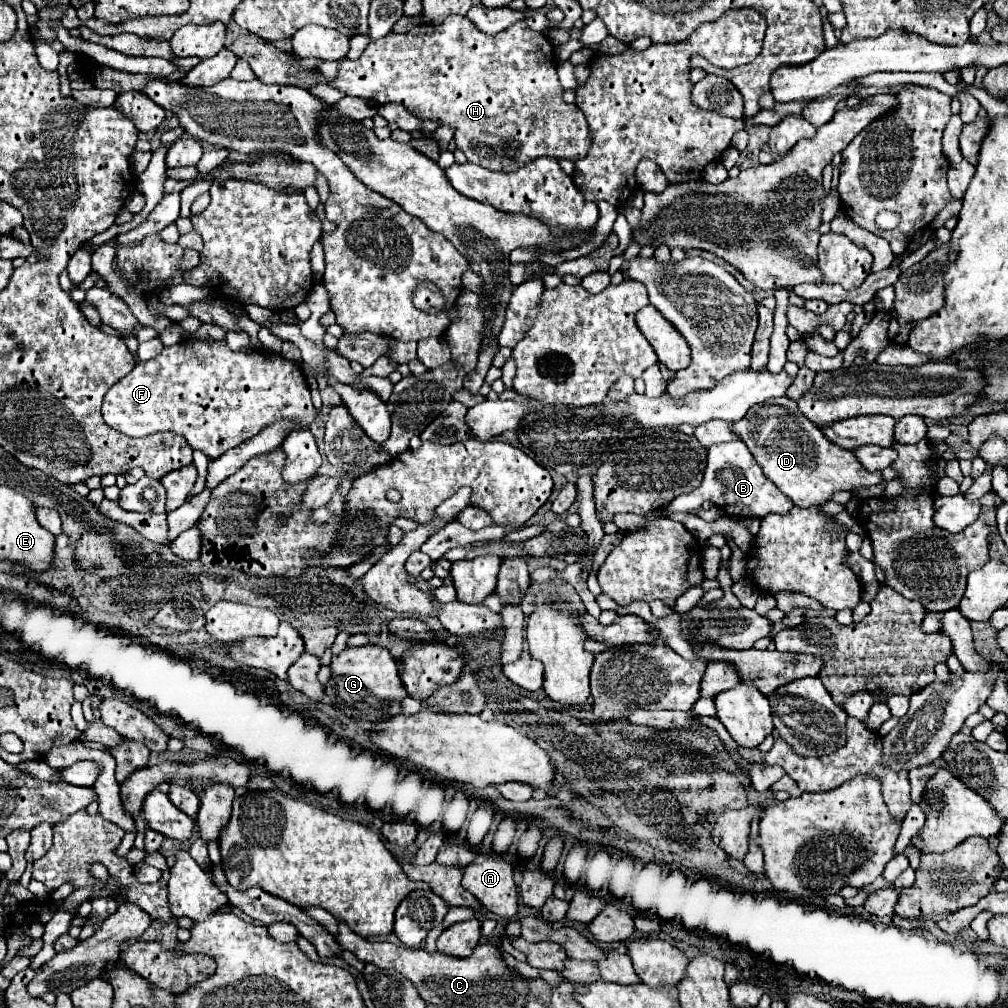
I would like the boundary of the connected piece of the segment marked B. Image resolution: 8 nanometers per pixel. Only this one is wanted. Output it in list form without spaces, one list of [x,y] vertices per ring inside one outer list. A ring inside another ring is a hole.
[[[738,439],[738,441],[728,441],[728,443],[718,443],[708,449],[708,465],[704,473],[704,481],[696,491],[690,491],[688,495],[676,497],[666,511],[676,513],[684,511],[690,513],[692,509],[698,509],[702,501],[712,501],[716,507],[724,509],[726,515],[732,517],[758,517],[762,519],[768,513],[788,513],[792,509],[792,501],[780,493],[780,489],[762,473],[762,467],[754,461],[750,455],[748,447]]]

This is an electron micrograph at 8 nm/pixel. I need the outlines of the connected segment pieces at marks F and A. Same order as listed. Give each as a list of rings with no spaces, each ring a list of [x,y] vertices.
[[[182,339],[172,347],[164,347],[158,357],[138,361],[132,373],[106,393],[102,415],[112,429],[128,437],[146,437],[158,431],[182,433],[192,449],[202,451],[208,459],[218,459],[228,449],[256,437],[266,425],[272,425],[278,419],[290,417],[292,421],[298,421],[298,429],[310,429],[312,421],[318,417],[318,409],[312,405],[308,383],[298,363],[266,349],[232,351],[226,345],[226,339]]]
[[[478,855],[474,863],[464,867],[462,887],[498,917],[514,917],[518,913],[518,891],[512,877],[512,865],[498,855]]]

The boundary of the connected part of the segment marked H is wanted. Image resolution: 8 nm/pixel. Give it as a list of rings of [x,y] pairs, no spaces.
[[[452,15],[448,17],[442,25],[418,25],[414,27],[412,31],[408,33],[388,33],[386,37],[378,39],[378,41],[372,41],[364,53],[360,55],[360,59],[356,61],[350,61],[350,59],[344,59],[340,61],[340,73],[338,73],[338,79],[336,81],[328,81],[326,77],[322,77],[322,83],[330,83],[332,87],[338,87],[342,93],[346,95],[352,95],[352,97],[362,97],[362,99],[372,99],[372,101],[378,101],[380,105],[384,103],[402,103],[408,111],[412,111],[416,117],[420,119],[432,119],[432,121],[440,121],[440,125],[448,123],[448,125],[454,125],[456,127],[456,133],[454,133],[454,139],[458,143],[458,149],[462,149],[468,157],[470,163],[478,163],[480,167],[484,169],[490,169],[490,171],[516,171],[518,167],[524,167],[526,163],[530,163],[532,159],[538,159],[538,157],[558,157],[558,159],[570,159],[570,161],[578,161],[582,157],[586,157],[590,145],[592,145],[592,133],[590,133],[590,127],[588,127],[588,121],[584,117],[584,113],[576,107],[576,105],[568,105],[564,103],[562,99],[562,85],[558,81],[558,73],[556,73],[556,61],[554,61],[554,47],[552,43],[542,35],[542,33],[536,33],[536,31],[530,31],[524,21],[518,21],[514,25],[510,25],[508,29],[504,29],[502,33],[496,33],[496,35],[486,35],[482,31],[478,31],[474,27],[474,23],[470,23],[466,17],[458,17],[458,15]]]

